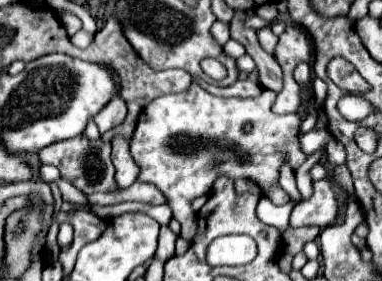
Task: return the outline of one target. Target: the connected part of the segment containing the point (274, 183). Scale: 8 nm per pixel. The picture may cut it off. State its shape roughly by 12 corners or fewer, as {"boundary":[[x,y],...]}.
{"boundary":[[197,83],[141,111],[139,179],[167,195],[181,237],[217,175],[275,205],[301,151],[275,93],[215,97]]}

